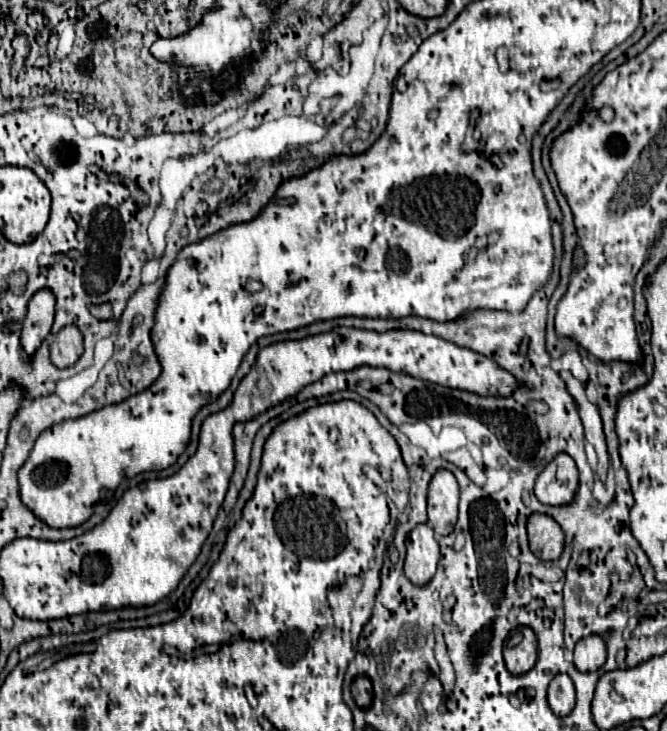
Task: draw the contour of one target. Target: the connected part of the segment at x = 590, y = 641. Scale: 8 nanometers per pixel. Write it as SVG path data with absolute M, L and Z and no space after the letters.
M586 636L574 648L574 666L580 672L596 672L606 662L606 642L600 636Z

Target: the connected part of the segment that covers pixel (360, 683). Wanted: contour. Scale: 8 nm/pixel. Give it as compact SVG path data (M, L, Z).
M358 676L352 684L352 696L360 708L370 706L372 704L372 682L366 676Z

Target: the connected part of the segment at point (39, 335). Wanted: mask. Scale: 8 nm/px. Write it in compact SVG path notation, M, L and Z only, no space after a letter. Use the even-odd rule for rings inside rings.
M38 290L30 304L28 304L28 314L24 318L24 326L22 326L22 334L20 334L20 344L22 350L32 356L42 340L48 336L52 322L54 322L54 294L50 290Z

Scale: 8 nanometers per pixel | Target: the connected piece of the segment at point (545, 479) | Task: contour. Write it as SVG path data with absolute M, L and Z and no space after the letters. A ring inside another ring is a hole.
M558 454L536 480L536 498L548 506L570 504L578 488L578 468L568 454Z

